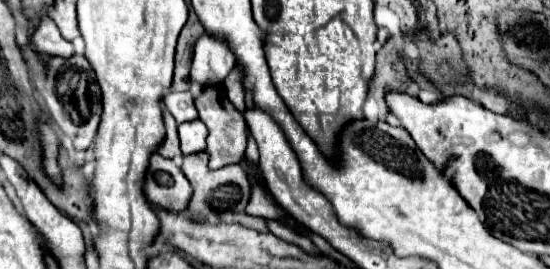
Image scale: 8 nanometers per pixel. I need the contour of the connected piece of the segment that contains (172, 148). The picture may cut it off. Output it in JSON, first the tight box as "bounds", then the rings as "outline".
{"bounds":[159,110,181,158],"outline":[[[163,110],[163,120],[165,120],[165,128],[167,128],[167,138],[165,138],[163,146],[159,148],[159,154],[163,154],[163,158],[177,158],[177,156],[181,156],[179,136],[177,136],[177,122],[167,110]]]}

